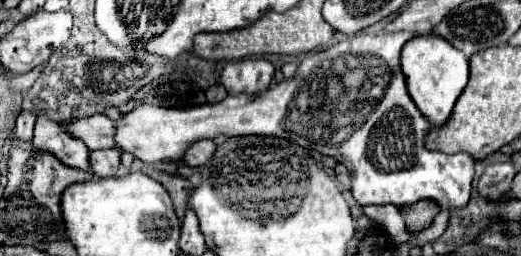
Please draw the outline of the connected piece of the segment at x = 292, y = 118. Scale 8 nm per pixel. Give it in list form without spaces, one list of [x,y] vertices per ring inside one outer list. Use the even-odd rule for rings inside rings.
[[[394,32],[394,34],[376,34],[376,36],[364,34],[364,36],[342,40],[330,46],[328,50],[308,54],[292,78],[276,84],[266,92],[260,92],[258,96],[246,96],[246,94],[226,96],[218,104],[204,104],[204,106],[192,106],[192,108],[162,108],[152,104],[140,104],[132,112],[124,114],[120,120],[114,122],[116,146],[124,152],[134,154],[142,162],[154,164],[162,160],[178,162],[182,160],[188,144],[202,138],[214,138],[218,134],[278,136],[278,138],[288,138],[302,148],[318,150],[320,154],[332,156],[338,162],[342,162],[350,170],[352,196],[360,206],[394,204],[400,208],[406,204],[414,204],[416,200],[430,198],[430,200],[436,200],[442,210],[464,208],[470,200],[474,160],[466,154],[444,154],[444,152],[430,152],[424,148],[424,138],[430,130],[430,124],[412,102],[400,70],[400,50],[412,36],[414,36],[412,32]],[[370,78],[384,78],[382,100],[372,98]]]

